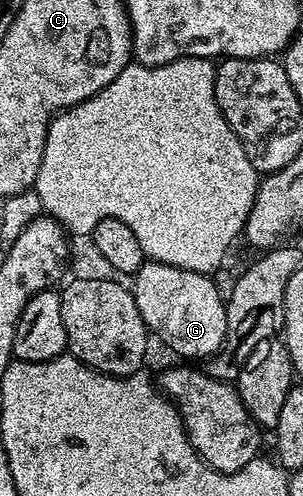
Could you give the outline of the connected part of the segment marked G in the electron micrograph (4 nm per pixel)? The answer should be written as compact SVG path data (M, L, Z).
M147 260L133 274L135 284L130 285L130 290L135 295L137 310L141 310L141 318L145 322L148 333L155 336L167 348L172 348L179 356L184 356L184 361L200 362L218 352L225 342L225 330L227 329L227 306L224 293L219 293L219 288L214 284L210 275L193 270L181 270L177 266L162 264L156 260Z

